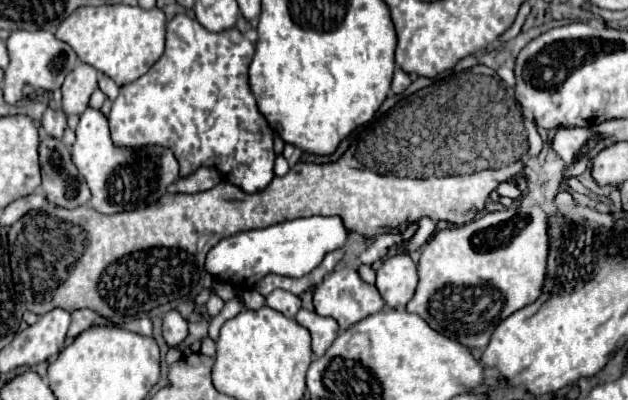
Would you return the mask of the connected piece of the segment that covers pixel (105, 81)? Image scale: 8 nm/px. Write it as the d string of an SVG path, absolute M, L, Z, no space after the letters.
M103 74L99 76L99 88L107 94L109 100L115 100L117 94L119 94L119 86L109 76L103 76Z

